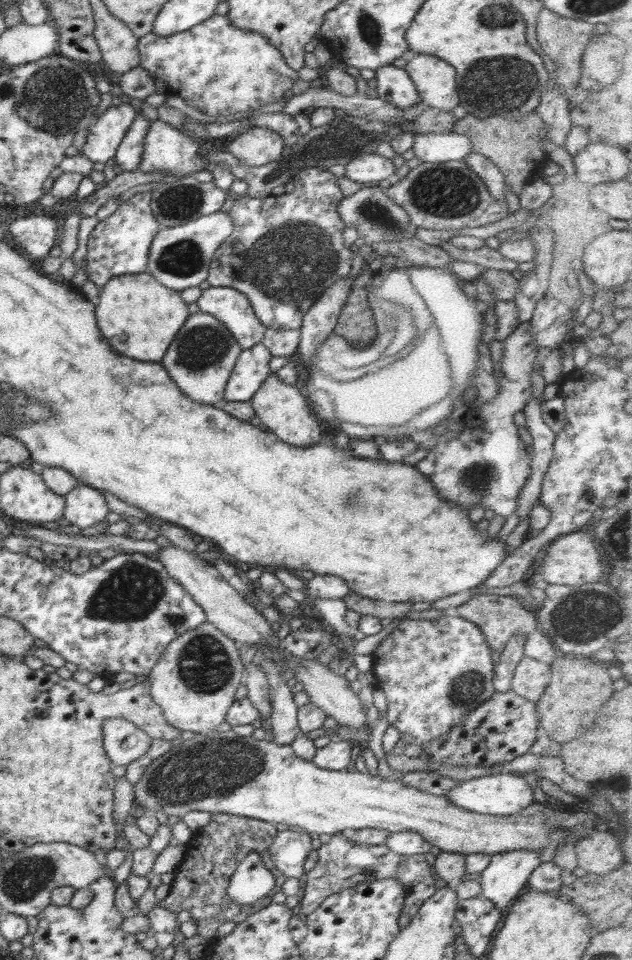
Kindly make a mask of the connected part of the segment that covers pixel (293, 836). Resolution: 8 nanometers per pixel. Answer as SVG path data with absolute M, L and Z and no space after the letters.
M290 829L278 831L269 846L275 867L287 878L299 879L304 871L304 862L312 849L311 835Z

